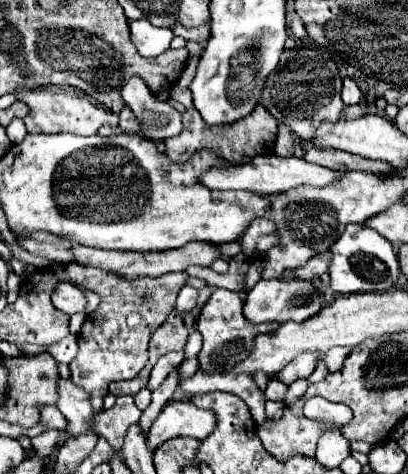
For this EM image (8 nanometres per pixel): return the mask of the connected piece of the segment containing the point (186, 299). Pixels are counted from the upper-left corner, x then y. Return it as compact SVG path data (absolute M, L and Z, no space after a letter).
M184 285L184 287L180 289L180 293L178 293L178 301L176 301L176 313L186 315L188 311L192 311L192 307L196 305L196 297L198 297L196 289L194 289L194 287L190 287L190 285Z

